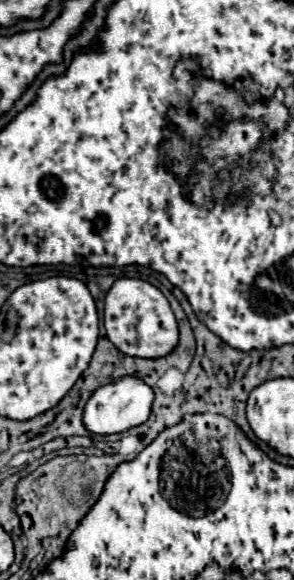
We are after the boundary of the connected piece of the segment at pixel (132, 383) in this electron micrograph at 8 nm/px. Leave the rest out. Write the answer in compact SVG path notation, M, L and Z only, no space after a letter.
M126 375L126 377L120 377L118 381L112 381L112 383L106 383L106 385L98 387L92 393L92 397L84 405L82 421L84 421L84 427L90 433L96 433L96 435L124 433L124 431L128 431L132 427L138 427L138 425L148 421L152 401L154 401L152 387L136 375Z

